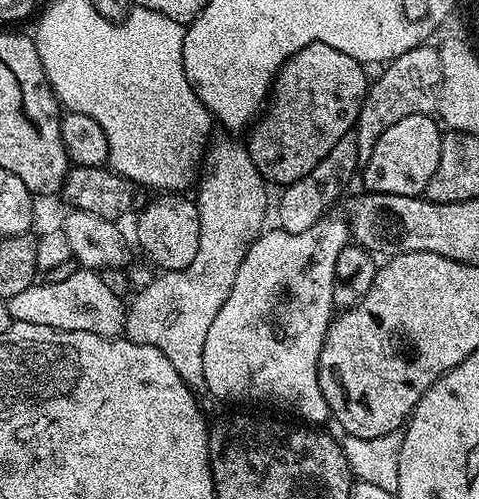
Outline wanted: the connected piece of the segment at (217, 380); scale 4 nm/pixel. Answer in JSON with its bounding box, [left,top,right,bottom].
[203,217,351,425]

